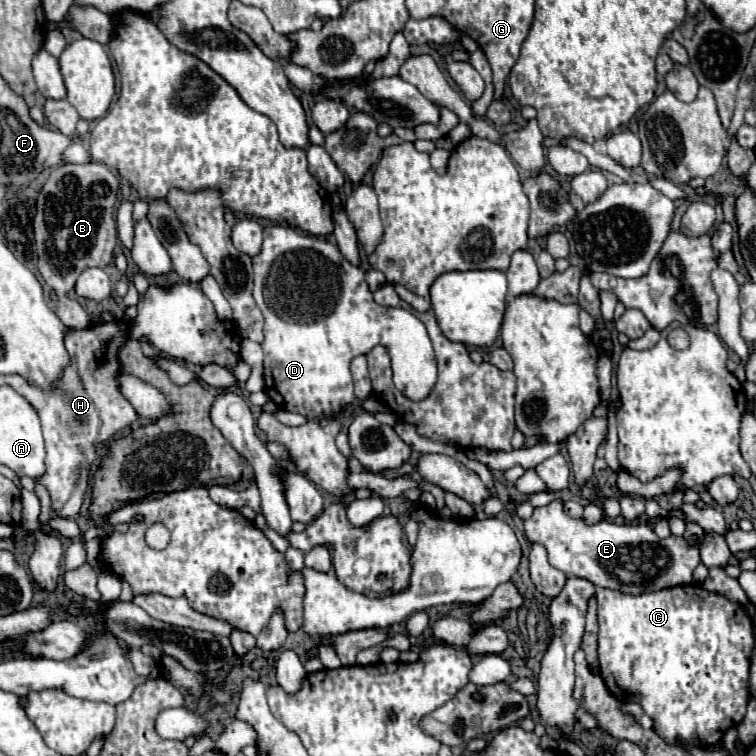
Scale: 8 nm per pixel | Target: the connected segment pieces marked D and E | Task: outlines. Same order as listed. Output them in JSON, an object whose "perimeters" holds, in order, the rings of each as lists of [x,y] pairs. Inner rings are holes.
{"perimeters":[[[[269,226],[263,230],[263,248],[261,254],[253,258],[253,270],[253,298],[265,316],[265,340],[261,342],[265,352],[265,394],[281,410],[299,412],[307,418],[345,412],[355,400],[349,362],[359,354],[369,354],[375,346],[387,348],[393,382],[399,392],[415,402],[429,396],[437,382],[437,362],[423,322],[405,308],[381,308],[375,304],[363,280],[363,270],[348,262],[335,244],[325,238],[309,236],[293,226]]],[[[553,500],[547,506],[535,508],[533,516],[525,520],[525,534],[529,542],[543,544],[549,552],[549,564],[557,570],[565,572],[569,578],[585,578],[591,584],[599,588],[611,588],[627,594],[643,594],[653,590],[663,590],[671,586],[685,586],[691,584],[691,574],[695,566],[699,564],[699,548],[691,546],[685,538],[669,536],[669,538],[657,538],[653,528],[649,524],[611,524],[607,520],[597,522],[595,526],[587,526],[583,520],[569,518],[563,512],[563,502]]]]}

